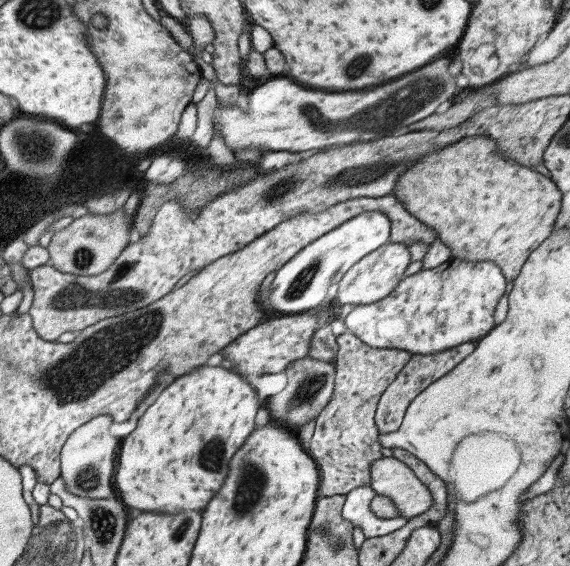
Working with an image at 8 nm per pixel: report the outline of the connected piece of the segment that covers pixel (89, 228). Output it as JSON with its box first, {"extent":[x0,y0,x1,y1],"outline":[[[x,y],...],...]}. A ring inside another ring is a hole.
{"extent":[47,206,131,277],"outline":[[[124,206],[105,215],[88,212],[52,236],[47,249],[49,251],[47,264],[60,272],[76,276],[90,277],[104,273],[129,245],[131,228],[131,218]]]}

